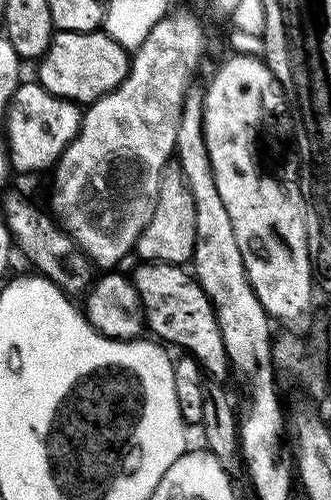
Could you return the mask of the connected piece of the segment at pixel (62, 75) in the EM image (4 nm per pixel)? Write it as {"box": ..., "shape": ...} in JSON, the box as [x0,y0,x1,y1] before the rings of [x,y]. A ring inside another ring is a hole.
{"box":[38,30,129,104],"shape":[[[56,30],[48,51],[39,59],[38,81],[46,88],[46,92],[54,96],[69,98],[77,104],[91,104],[120,87],[122,80],[128,75],[129,65],[129,51],[117,44],[107,32]]]}

